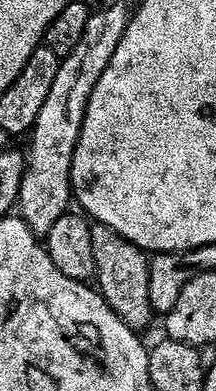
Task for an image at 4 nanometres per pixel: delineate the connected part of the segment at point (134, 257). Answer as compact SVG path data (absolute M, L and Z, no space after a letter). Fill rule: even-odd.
M92 222L90 225L90 245L94 251L94 268L96 269L94 282L100 295L129 328L144 332L144 329L151 324L152 318L154 319L154 311L148 295L149 255L118 232L114 232L114 228L106 228L100 222Z

